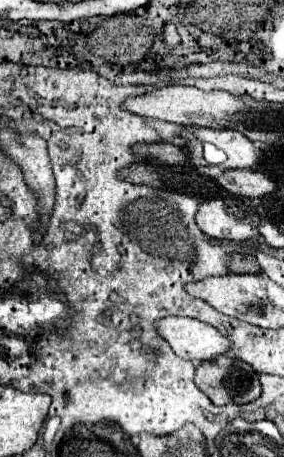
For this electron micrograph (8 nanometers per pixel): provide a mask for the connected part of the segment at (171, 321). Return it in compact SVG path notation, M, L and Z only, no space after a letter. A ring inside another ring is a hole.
M168 316L158 320L156 328L180 358L194 364L214 360L232 348L230 338L200 320Z

